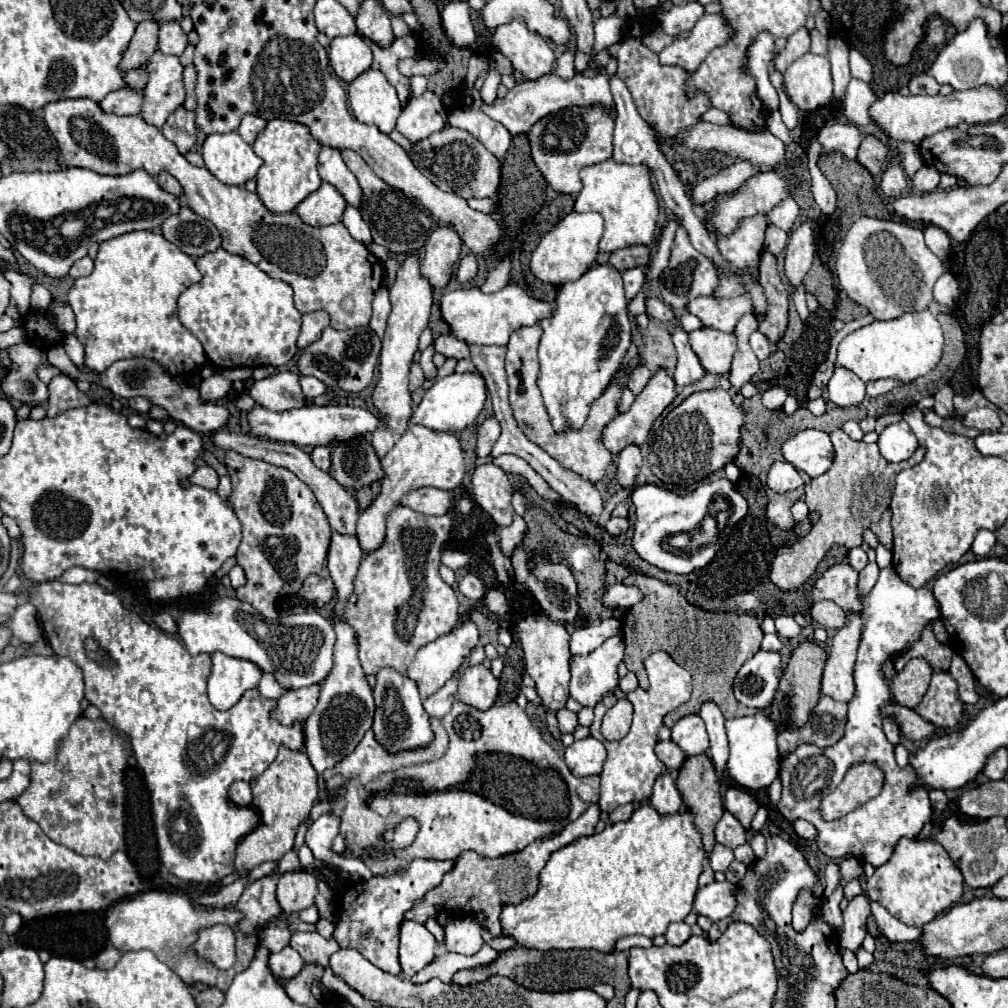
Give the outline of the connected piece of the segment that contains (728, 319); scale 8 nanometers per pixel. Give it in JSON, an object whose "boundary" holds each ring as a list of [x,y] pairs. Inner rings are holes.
{"boundary":[[[748,292],[736,296],[736,298],[694,298],[688,304],[688,312],[698,316],[704,324],[704,328],[714,328],[720,332],[731,332],[734,334],[734,326],[746,312],[754,312],[752,298]]]}

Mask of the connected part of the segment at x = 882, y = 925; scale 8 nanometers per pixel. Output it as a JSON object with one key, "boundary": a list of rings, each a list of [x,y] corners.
{"boundary":[[[872,902],[872,916],[876,918],[878,928],[882,930],[882,934],[890,942],[912,942],[912,940],[920,940],[922,938],[922,930],[920,928],[900,922],[884,906],[880,906],[878,902]]]}

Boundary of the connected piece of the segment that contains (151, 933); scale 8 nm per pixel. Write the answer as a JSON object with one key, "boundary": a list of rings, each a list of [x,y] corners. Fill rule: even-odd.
{"boundary":[[[148,890],[130,900],[122,900],[108,910],[106,930],[114,948],[120,952],[128,950],[152,950],[160,962],[170,966],[186,984],[208,984],[222,992],[230,986],[230,980],[250,964],[250,956],[254,956],[258,948],[258,934],[244,934],[238,924],[242,920],[242,912],[236,908],[214,908],[196,904],[188,894],[182,892],[166,892],[166,890]],[[214,924],[226,924],[236,934],[236,962],[230,970],[216,968],[210,960],[190,952],[188,948],[196,942],[198,932],[202,928],[210,928]]]}

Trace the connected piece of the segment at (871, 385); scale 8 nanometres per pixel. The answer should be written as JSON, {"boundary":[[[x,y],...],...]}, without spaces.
{"boundary":[[[874,380],[874,382],[868,382],[866,384],[866,394],[876,398],[876,396],[882,396],[886,392],[890,392],[892,388],[900,386],[902,382],[896,382],[896,380]]]}

